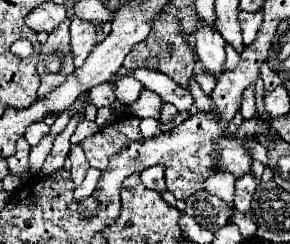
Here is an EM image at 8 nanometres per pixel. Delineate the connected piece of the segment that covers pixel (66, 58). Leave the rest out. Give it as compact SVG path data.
M69 19L61 23L41 45L41 57L37 63L37 73L41 77L39 97L47 95L53 87L65 81L65 77L73 71L73 57L69 51Z

